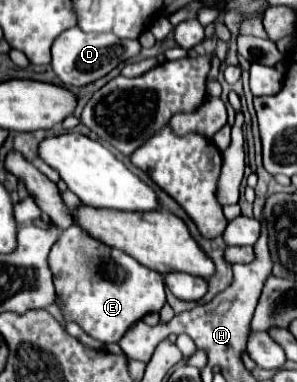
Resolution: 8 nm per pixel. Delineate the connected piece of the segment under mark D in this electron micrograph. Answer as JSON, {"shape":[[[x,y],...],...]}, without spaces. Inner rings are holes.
{"shape":[[[73,27],[73,29],[63,31],[53,41],[51,65],[53,65],[53,71],[59,75],[59,79],[65,85],[83,87],[87,83],[101,79],[117,65],[133,59],[135,55],[139,55],[139,51],[141,51],[141,45],[137,39],[119,39],[117,35],[111,35],[111,33],[85,33],[79,27]]]}

